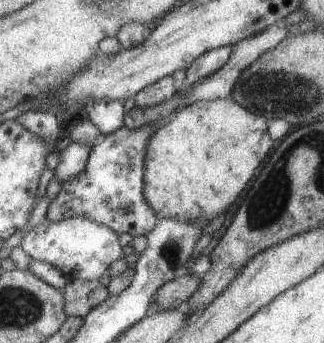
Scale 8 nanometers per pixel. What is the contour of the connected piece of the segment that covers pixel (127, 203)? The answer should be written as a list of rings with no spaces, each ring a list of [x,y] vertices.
[[[171,114],[167,119],[156,124],[146,123],[146,125],[136,130],[124,127],[117,133],[104,137],[97,145],[94,145],[86,168],[77,177],[68,179],[63,183],[59,195],[49,203],[45,219],[60,222],[66,216],[83,216],[110,227],[119,235],[129,234],[132,237],[136,237],[136,235],[146,236],[151,233],[158,225],[159,217],[145,197],[145,149],[148,148],[151,136],[161,126],[168,124],[173,115]]]

